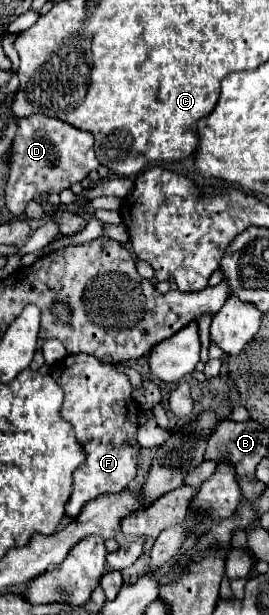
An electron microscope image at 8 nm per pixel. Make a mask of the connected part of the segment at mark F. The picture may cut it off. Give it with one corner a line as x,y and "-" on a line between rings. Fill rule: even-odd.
70,354
50,368
50,376
64,390
64,404
62,404
60,416
64,420
70,420
70,424
74,426
76,438
84,446
84,452
86,452
86,462
74,472
74,492
66,504
66,516
78,518
84,504
88,504
90,500
96,500
104,494
122,492
136,476
136,464
138,464
138,456
140,456
138,442
136,442
138,404
132,398
132,384
128,380
128,376
124,372
116,372
110,364
104,364
104,362
96,360
94,356

